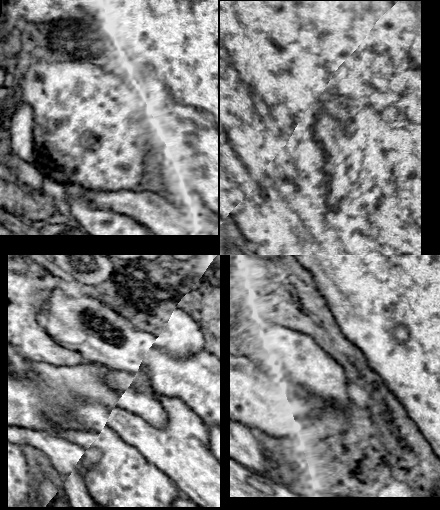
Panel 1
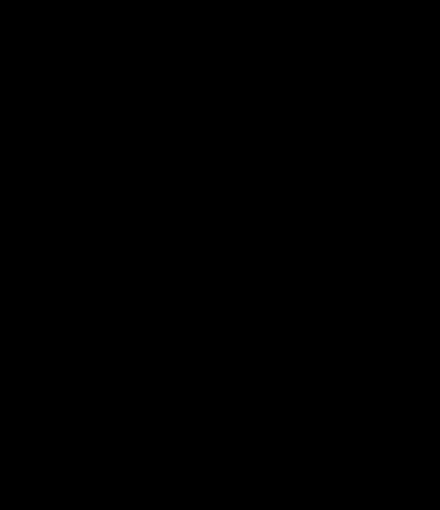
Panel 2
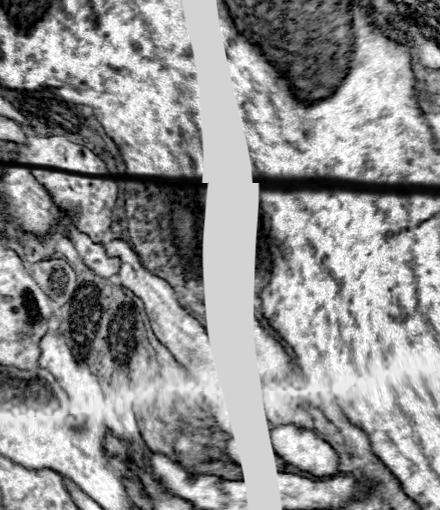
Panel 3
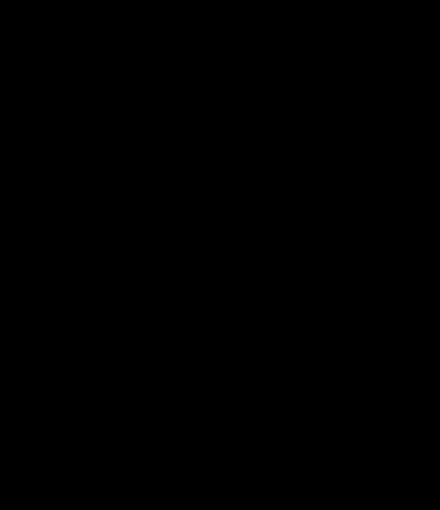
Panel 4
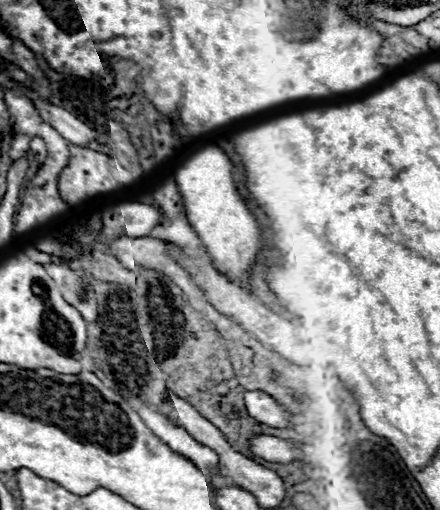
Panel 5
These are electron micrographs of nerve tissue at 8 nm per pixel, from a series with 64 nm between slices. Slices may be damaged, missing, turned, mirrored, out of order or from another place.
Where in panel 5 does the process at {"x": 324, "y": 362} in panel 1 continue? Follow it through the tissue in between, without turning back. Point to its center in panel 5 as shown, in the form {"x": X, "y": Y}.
{"x": 261, "y": 406}

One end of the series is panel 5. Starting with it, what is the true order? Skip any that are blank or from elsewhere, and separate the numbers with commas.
5, 3, 1

